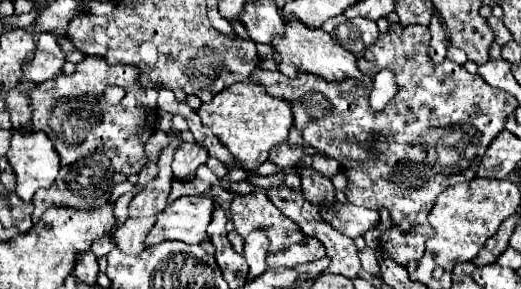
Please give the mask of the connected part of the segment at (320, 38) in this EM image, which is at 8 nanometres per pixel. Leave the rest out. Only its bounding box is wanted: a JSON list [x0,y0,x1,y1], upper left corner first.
[272,16,372,90]

